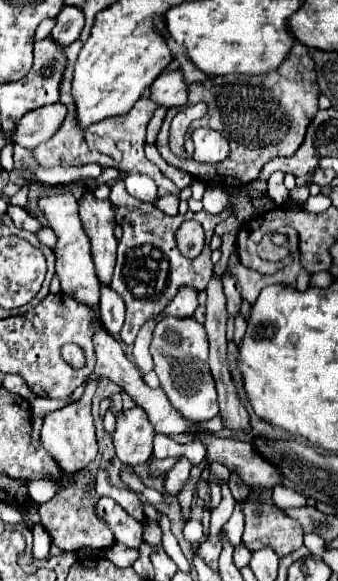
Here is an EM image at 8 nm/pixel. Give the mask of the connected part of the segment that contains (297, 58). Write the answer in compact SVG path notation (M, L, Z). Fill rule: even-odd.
M295 44L291 52L285 56L283 64L275 72L267 72L261 76L247 74L229 74L229 76L213 76L205 80L205 104L207 114L199 124L221 128L221 134L229 142L229 156L219 164L201 164L191 160L193 156L193 140L185 136L185 150L189 160L179 160L169 150L169 122L167 116L163 120L161 132L157 136L157 150L165 162L187 170L199 180L215 180L219 178L221 188L245 186L253 182L263 164L267 164L275 156L293 156L297 148L303 144L307 126L315 118L319 84L315 76L315 64L309 56L309 50L303 44ZM221 122L221 126L219 126Z

